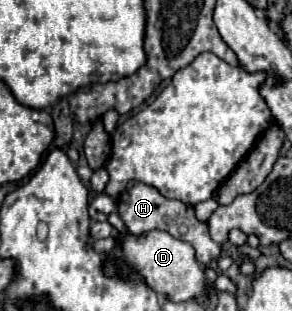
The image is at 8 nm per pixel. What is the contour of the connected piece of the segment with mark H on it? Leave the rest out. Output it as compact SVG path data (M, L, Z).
M135 183L131 189L127 189L125 193L121 193L121 197L117 199L117 205L119 205L119 217L123 219L123 223L125 223L125 227L127 227L129 233L143 235L143 233L155 231L155 229L167 231L173 237L191 243L195 247L195 255L197 255L199 263L207 265L209 261L219 259L221 245L215 243L209 237L207 223L203 223L203 221L199 221L195 217L195 211L193 211L191 205L187 205L183 201L177 201L177 199L167 199L155 187L145 185L145 183Z

